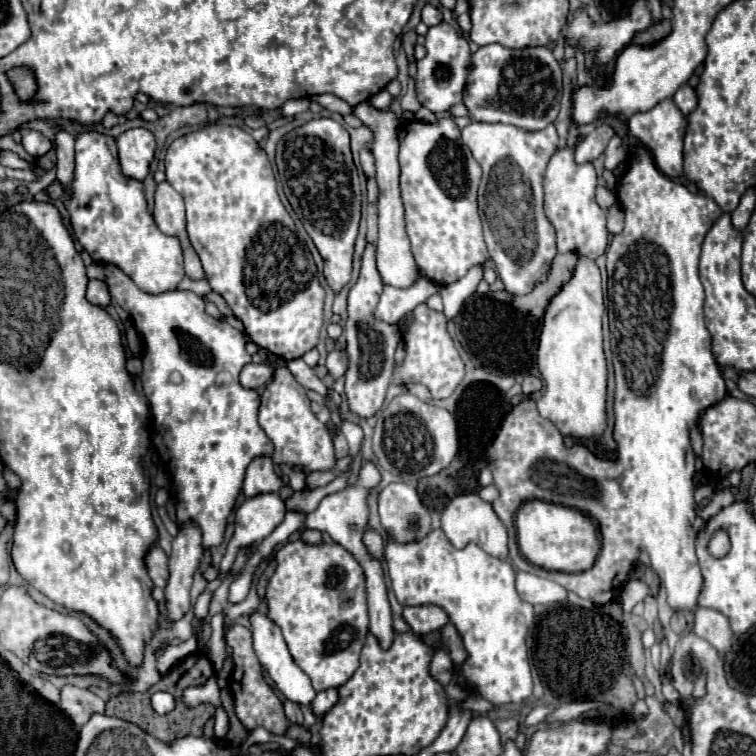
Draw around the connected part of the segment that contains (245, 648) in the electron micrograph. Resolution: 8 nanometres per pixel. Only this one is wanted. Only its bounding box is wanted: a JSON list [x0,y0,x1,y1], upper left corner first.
[224,624,288,736]

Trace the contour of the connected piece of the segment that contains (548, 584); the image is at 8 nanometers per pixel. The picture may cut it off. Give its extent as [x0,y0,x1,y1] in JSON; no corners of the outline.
[516,572,568,604]

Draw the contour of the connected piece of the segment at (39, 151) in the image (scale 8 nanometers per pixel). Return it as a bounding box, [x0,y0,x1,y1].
[22,130,52,158]

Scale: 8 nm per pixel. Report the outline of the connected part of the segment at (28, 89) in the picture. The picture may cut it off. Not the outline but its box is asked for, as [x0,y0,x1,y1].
[10,68,36,100]

